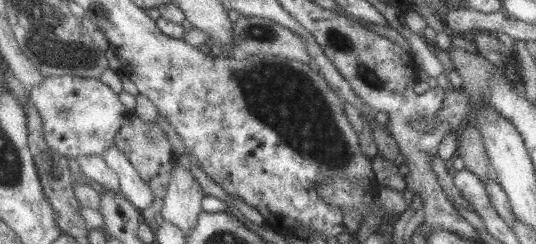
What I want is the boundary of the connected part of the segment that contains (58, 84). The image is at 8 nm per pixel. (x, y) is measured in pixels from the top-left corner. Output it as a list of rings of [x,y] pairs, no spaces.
[[[45,76],[38,85],[28,88],[27,93],[42,118],[45,142],[65,159],[101,157],[114,144],[122,122],[130,115],[129,110],[119,101],[119,95],[104,82],[94,78]]]

